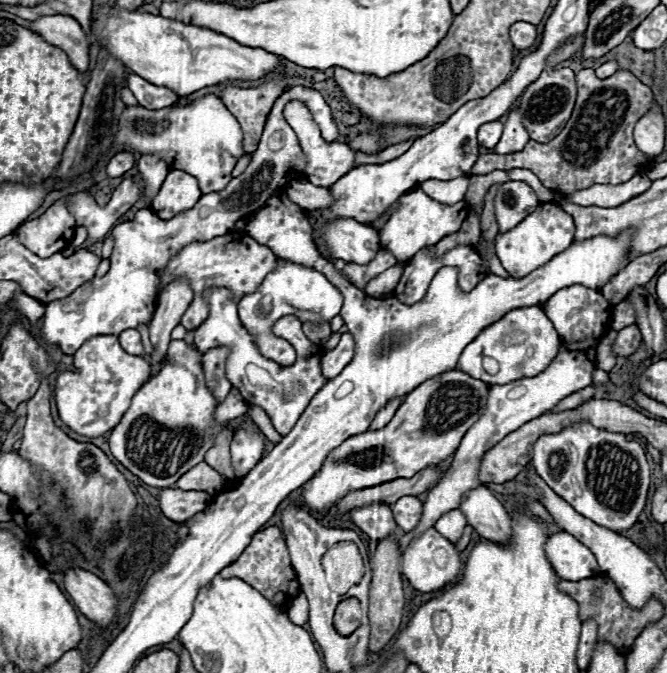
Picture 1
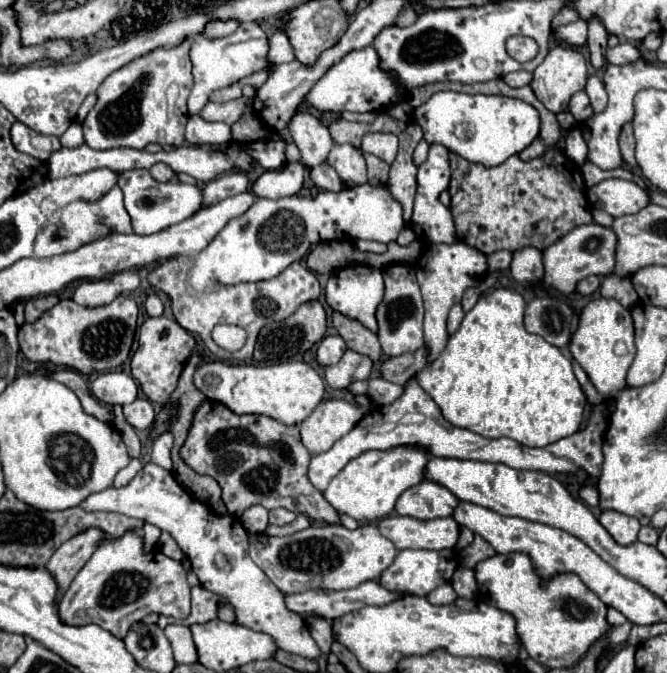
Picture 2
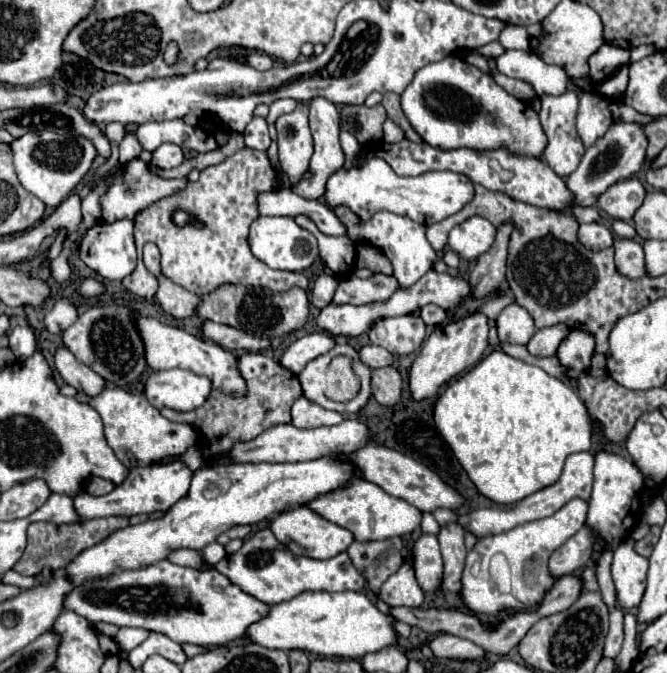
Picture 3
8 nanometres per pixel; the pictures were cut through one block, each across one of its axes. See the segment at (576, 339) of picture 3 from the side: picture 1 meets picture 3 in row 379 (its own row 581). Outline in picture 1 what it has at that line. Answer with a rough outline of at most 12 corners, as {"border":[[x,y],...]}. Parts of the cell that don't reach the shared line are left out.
{"border":[[566,532],[550,534],[544,552],[562,580],[600,572],[594,554]]}

